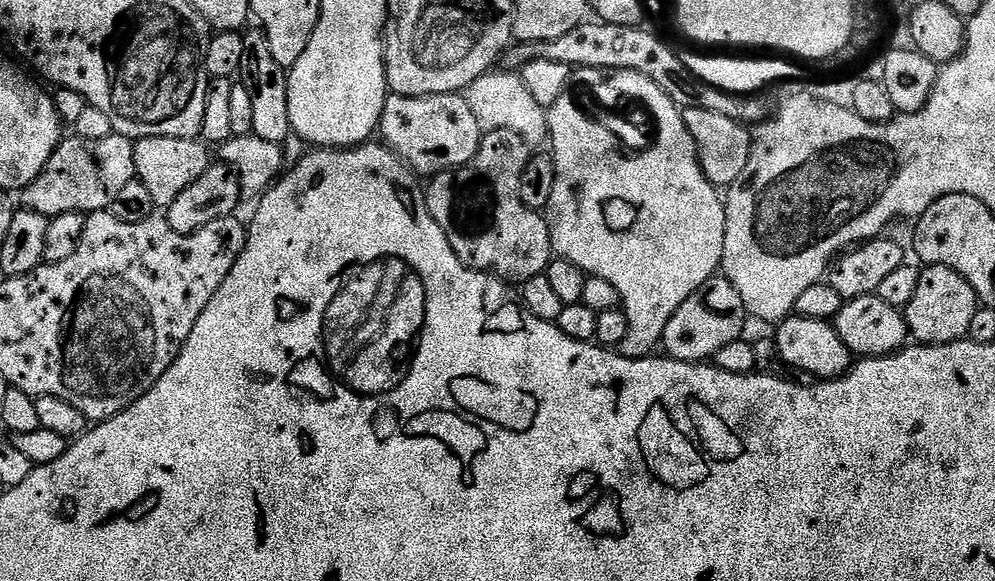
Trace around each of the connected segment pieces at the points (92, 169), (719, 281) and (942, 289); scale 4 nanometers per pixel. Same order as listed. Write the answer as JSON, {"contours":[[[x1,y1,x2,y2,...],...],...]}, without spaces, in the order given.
{"contours":[[[113,134,101,140,71,139,61,139,42,174,38,174,38,178,19,193,24,203,21,205,27,211,49,218,67,212,103,212,111,209,114,198,118,198,118,190,134,179,134,144,129,137]],[[717,274,707,280,670,318,664,331,662,348,671,359,684,360,687,364,711,361,722,350,722,346,730,346,730,342,741,339,745,335,744,323,749,323,750,317,744,308,738,290,723,274]],[[930,264,921,271,918,290,914,290,914,298,910,298,910,302,902,311,904,321,908,323,908,335,916,344,949,344,967,337,977,307,976,291,970,286,970,282,966,282,966,278,962,278,962,274,941,264]]]}

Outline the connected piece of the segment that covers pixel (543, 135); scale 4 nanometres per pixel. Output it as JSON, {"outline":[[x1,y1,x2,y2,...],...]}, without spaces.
{"outline":[[490,70,478,77,462,94,478,121,481,133,510,129,519,134,529,145,536,146,542,141,545,143,549,137,547,109,539,106,531,97,530,90,526,89,517,73,510,70,496,71]]}

